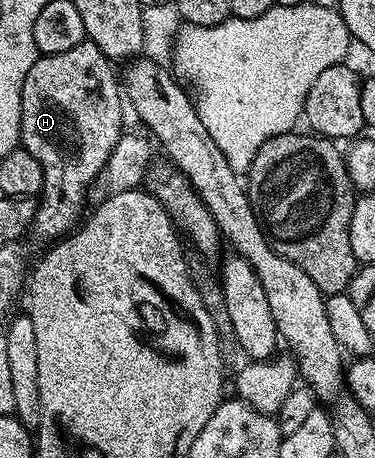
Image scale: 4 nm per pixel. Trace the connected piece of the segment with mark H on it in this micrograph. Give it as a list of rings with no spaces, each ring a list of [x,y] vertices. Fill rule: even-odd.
[[[86,40],[68,52],[38,57],[23,80],[20,145],[43,168],[43,188],[31,227],[41,238],[60,240],[82,221],[85,201],[90,201],[96,180],[122,136],[123,90],[113,66],[94,42]]]

